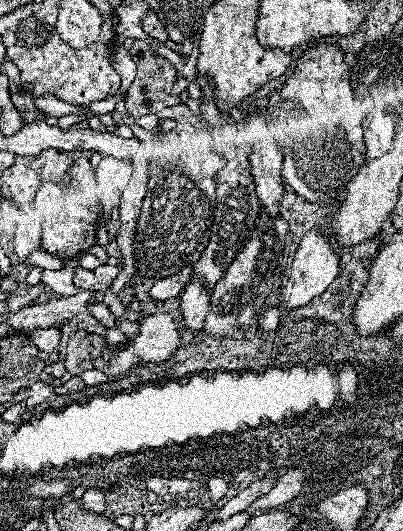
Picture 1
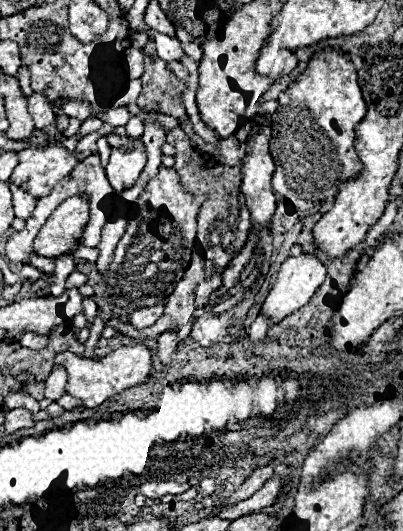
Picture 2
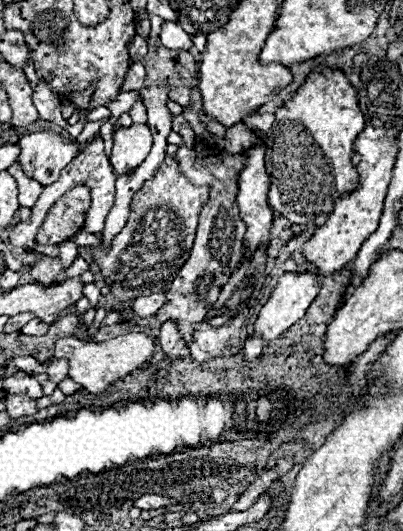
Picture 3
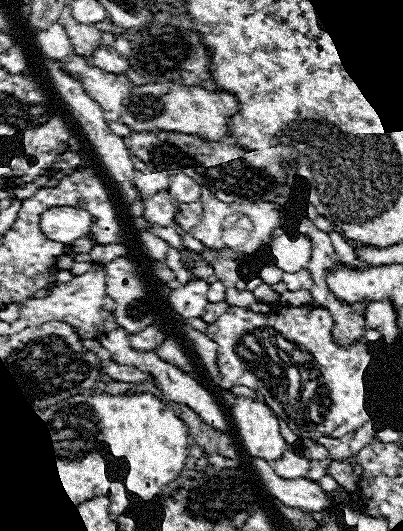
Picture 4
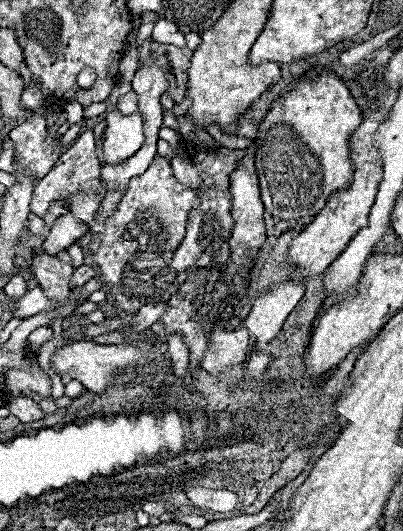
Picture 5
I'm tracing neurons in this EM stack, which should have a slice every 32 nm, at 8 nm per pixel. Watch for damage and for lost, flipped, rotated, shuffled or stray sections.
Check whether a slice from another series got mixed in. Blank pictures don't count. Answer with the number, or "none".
4

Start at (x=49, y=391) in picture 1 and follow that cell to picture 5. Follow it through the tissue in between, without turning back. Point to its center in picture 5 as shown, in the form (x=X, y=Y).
(x=27, y=410)

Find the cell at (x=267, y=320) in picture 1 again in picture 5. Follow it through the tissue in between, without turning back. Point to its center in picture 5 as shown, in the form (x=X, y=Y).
(x=258, y=363)

